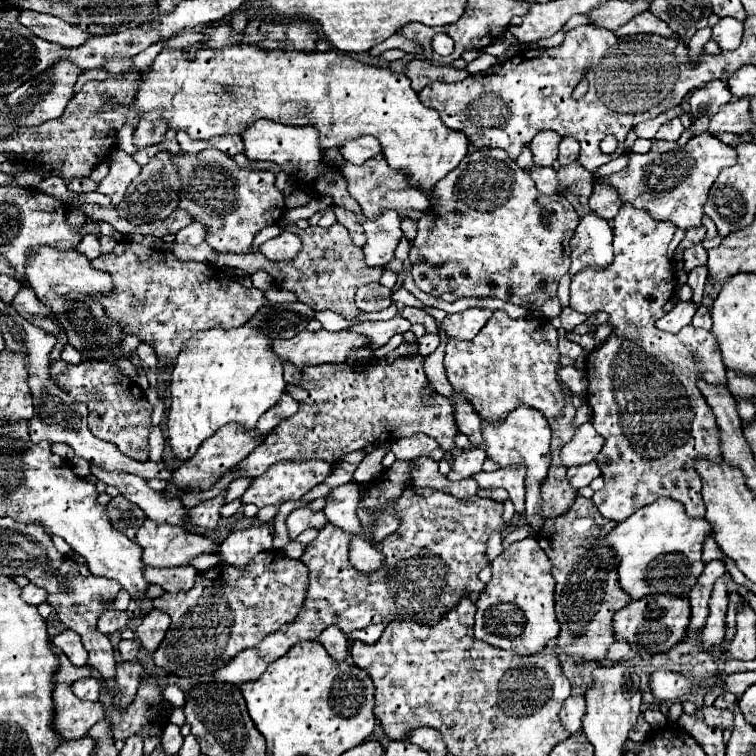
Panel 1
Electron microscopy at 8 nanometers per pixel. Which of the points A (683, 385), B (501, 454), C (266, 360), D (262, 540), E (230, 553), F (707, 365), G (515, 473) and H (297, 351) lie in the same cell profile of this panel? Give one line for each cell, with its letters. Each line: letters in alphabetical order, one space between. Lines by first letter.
A F
B
C
D E
G
H

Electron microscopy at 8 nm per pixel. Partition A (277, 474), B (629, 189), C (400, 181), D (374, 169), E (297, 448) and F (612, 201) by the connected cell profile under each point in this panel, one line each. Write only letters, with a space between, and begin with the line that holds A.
A
B
C D
E
F

